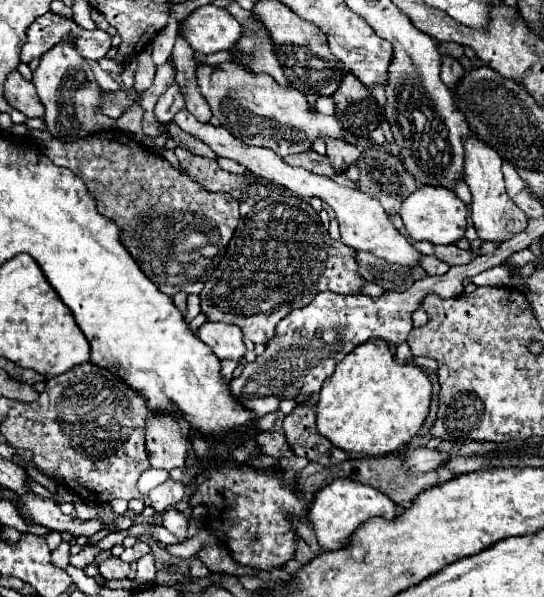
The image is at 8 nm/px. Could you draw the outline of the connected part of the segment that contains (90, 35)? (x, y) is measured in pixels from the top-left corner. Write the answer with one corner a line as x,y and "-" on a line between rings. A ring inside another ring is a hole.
80,28
80,40
76,40
76,48
84,58
100,60
112,48
112,36
104,30
84,30
84,28

